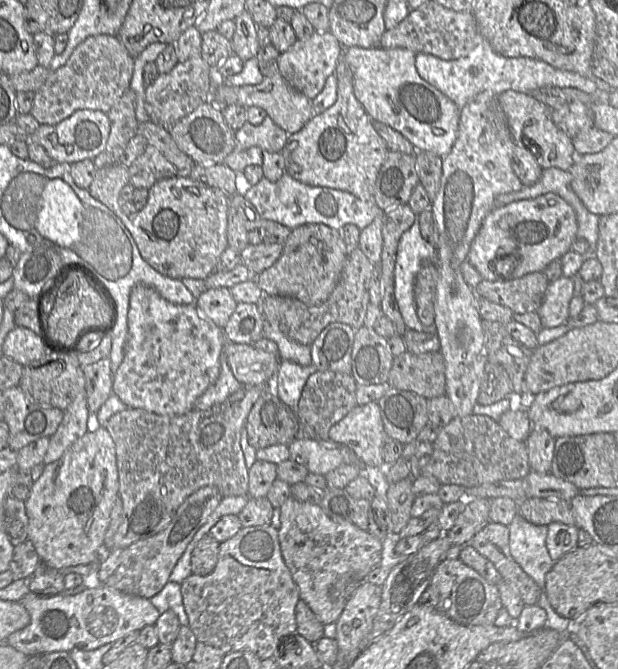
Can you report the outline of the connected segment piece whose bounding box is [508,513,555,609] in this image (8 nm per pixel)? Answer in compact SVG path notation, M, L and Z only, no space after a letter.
M517 513L508 528L511 555L542 589L537 604L545 609L548 604L546 575L555 563L546 547L548 526L532 524Z

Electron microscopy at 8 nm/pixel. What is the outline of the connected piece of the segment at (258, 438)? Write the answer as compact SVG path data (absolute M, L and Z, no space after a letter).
M268 391L262 394L254 403L247 416L245 428L248 442L256 450L278 444L289 445L295 439L301 437L298 414L284 404L276 393L268 393Z

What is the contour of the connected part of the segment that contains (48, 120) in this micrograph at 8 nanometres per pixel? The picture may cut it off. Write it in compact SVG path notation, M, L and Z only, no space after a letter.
M101 34L86 38L63 66L49 72L43 85L35 91L30 114L40 124L55 125L80 109L108 113L130 89L134 59L117 36Z

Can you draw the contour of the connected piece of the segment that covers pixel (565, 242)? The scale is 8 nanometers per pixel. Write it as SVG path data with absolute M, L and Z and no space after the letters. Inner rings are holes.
M555 193L511 202L494 208L486 216L470 247L467 261L484 280L494 282L517 279L532 272L542 272L550 262L560 259L571 250L572 243L577 238L577 231L578 223L574 209ZM506 256L514 256L511 257L512 267L509 272L496 266L499 265L499 259Z

